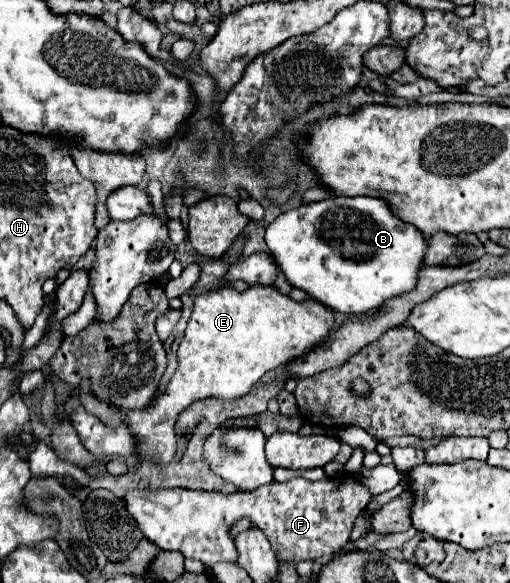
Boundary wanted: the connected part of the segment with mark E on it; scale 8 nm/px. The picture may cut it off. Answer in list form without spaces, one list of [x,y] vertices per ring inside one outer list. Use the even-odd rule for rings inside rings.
[[[231,286],[221,288],[219,292],[203,292],[195,298],[193,314],[189,318],[183,342],[177,350],[177,370],[169,380],[163,392],[153,396],[153,402],[145,408],[125,412],[125,408],[113,402],[101,402],[91,390],[91,378],[83,378],[77,390],[67,396],[61,404],[61,420],[55,416],[51,426],[51,448],[57,458],[69,464],[75,464],[81,470],[89,470],[95,464],[107,464],[109,460],[97,458],[81,444],[73,424],[71,412],[79,406],[95,414],[109,428],[125,426],[135,436],[137,456],[143,462],[153,462],[159,468],[165,468],[173,462],[177,452],[175,422],[179,414],[197,400],[217,398],[223,402],[235,402],[247,396],[267,372],[289,364],[291,360],[303,356],[309,348],[319,344],[329,328],[333,326],[333,312],[317,300],[293,300],[287,294],[281,294],[275,286],[249,286],[239,292]]]

